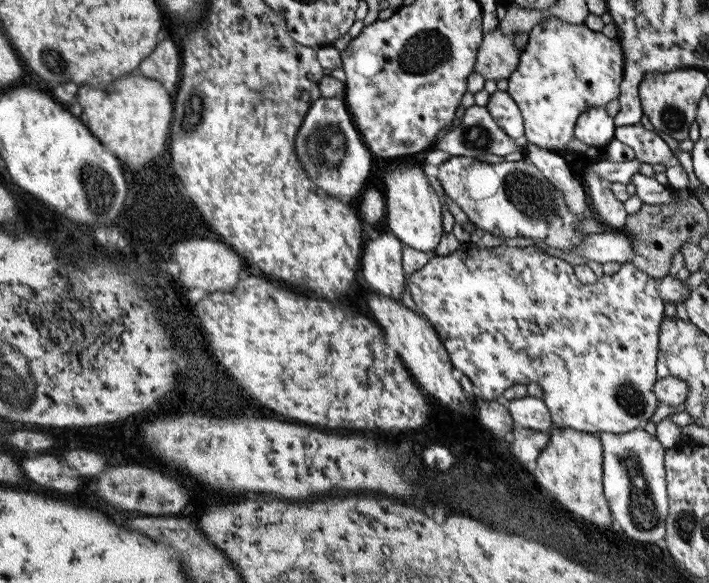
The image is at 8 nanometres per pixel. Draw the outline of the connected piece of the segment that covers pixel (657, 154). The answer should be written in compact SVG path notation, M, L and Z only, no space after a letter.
M641 123L632 126L615 128L615 139L626 144L635 152L635 156L648 164L665 164L667 168L682 168L674 157L670 146L654 131L650 131Z

